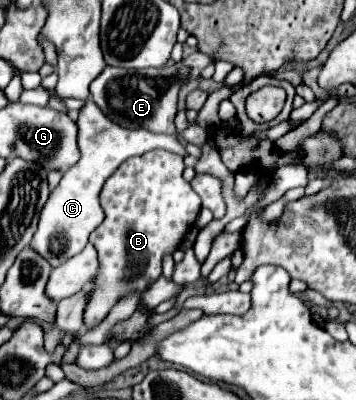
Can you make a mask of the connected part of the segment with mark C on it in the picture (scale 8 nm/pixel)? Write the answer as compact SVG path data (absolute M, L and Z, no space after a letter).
M87 100L83 110L79 112L79 150L81 150L81 158L75 166L71 166L61 182L57 184L57 188L51 192L41 218L39 218L39 228L31 240L31 246L43 254L43 258L55 268L59 264L63 264L65 260L69 260L71 256L75 256L77 252L83 250L83 246L89 240L89 234L103 222L103 208L99 204L99 192L103 188L103 182L131 156L141 156L149 150L155 148L163 148L175 152L175 154L185 154L183 150L183 142L179 140L179 136L171 136L171 134L155 134L149 132L145 128L123 128L111 120L107 120L107 116L103 116L103 112L99 112L97 104L93 100Z

